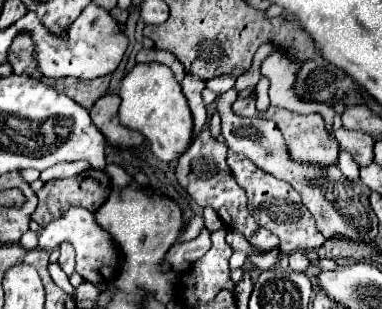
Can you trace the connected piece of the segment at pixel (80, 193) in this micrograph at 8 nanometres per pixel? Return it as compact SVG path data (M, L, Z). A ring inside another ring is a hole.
M84 171L68 179L54 179L38 191L38 207L32 219L46 227L50 221L62 217L70 207L84 207L96 211L110 195L110 179L104 171Z

